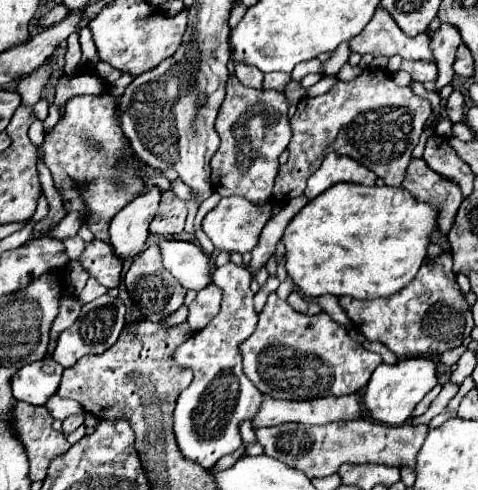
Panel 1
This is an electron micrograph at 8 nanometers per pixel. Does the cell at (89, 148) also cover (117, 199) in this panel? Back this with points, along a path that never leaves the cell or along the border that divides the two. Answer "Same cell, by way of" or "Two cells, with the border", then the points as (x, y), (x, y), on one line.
Same cell, by way of (111, 192)

